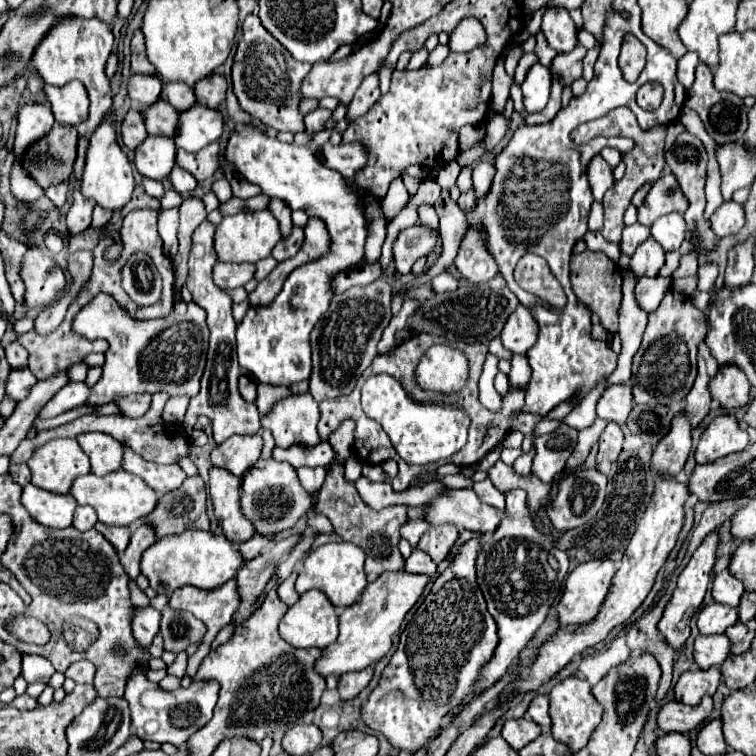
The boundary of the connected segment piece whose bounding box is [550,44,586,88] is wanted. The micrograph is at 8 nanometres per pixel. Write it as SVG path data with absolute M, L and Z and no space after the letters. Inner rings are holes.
M576 46L572 52L568 54L558 54L550 66L552 76L560 78L562 88L570 86L574 80L582 78L582 58L586 56L586 48L584 46Z

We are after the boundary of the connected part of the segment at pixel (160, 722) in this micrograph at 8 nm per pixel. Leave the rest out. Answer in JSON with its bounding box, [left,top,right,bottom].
[124,662,218,746]

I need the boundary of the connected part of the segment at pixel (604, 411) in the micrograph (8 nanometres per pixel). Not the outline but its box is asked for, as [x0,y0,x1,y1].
[596,386,634,428]

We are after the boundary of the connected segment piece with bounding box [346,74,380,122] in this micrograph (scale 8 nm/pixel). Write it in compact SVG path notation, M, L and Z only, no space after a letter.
M370 74L364 78L364 82L360 84L360 88L354 94L354 100L348 104L348 120L354 122L358 116L364 116L370 106L380 98L380 90L378 90L378 76Z

